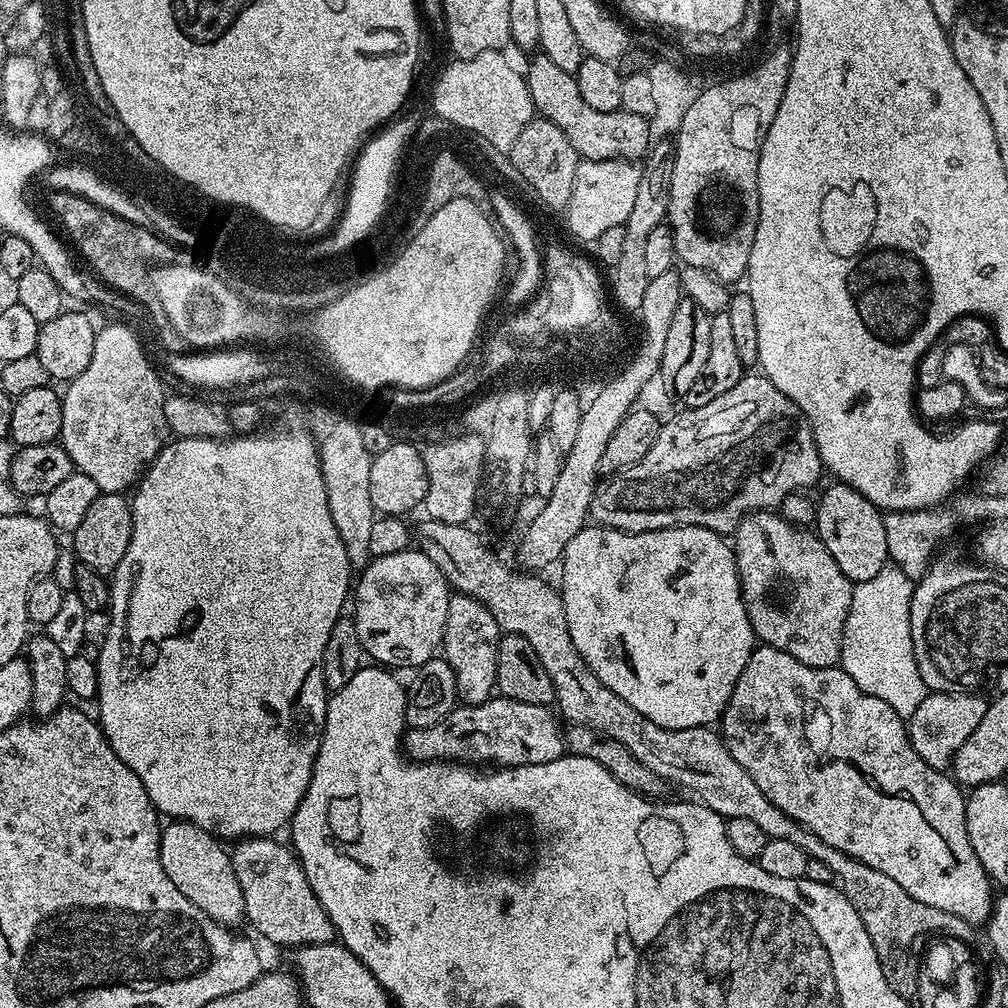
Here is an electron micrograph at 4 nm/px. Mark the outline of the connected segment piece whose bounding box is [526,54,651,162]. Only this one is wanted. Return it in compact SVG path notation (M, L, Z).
M536 54L532 57L534 58L528 64L528 72L526 71L532 107L543 119L554 122L554 126L558 126L558 130L562 130L562 134L566 134L566 138L570 138L570 146L574 146L574 150L581 158L585 160L630 160L636 162L649 151L651 145L650 130L648 129L648 120L645 117L623 110L619 112L594 110L582 99L582 94L578 94L578 86L573 73L554 66L554 62L550 62L550 58L546 58L542 54Z

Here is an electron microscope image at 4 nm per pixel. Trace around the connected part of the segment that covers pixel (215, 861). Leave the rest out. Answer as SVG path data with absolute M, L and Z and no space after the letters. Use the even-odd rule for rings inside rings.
M172 820L160 829L160 861L166 878L208 919L228 930L245 923L242 886L238 886L229 849L217 837L188 820Z

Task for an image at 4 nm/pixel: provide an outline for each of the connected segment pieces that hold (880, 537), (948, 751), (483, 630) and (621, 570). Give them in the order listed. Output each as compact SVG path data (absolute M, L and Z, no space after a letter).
M832 482L832 485L818 497L814 531L830 550L830 558L838 562L838 570L846 574L853 585L874 578L878 570L888 565L889 556L886 548L886 526L881 509L875 508L858 490L848 484Z
M929 691L924 697L922 706L918 706L918 710L914 712L912 717L907 721L908 739L912 741L912 749L925 760L932 768L941 770L947 769L952 763L954 754L962 746L962 742L966 742L966 738L970 738L970 734L974 734L974 730L982 722L982 714L984 713L986 704L983 699L977 698L970 692L934 692Z
M456 594L449 599L444 627L443 659L454 670L456 694L468 706L493 699L496 687L496 649L502 633L494 614L480 600Z
M586 526L578 534L574 534L574 538L570 538L570 546L566 546L559 565L560 576L564 581L558 584L558 591L566 610L566 626L570 626L570 638L574 646L578 646L578 654L586 662L586 666L590 666L592 673L607 688L614 690L618 698L622 698L622 702L630 702L630 706L634 706L638 714L650 718L650 722L663 728L702 728L715 725L715 720L717 723L723 717L734 686L742 670L746 670L752 649L758 644L744 605L744 595L740 592L736 554L733 545L724 540L727 539L721 533L698 526L663 528L653 532L623 532L621 528Z

